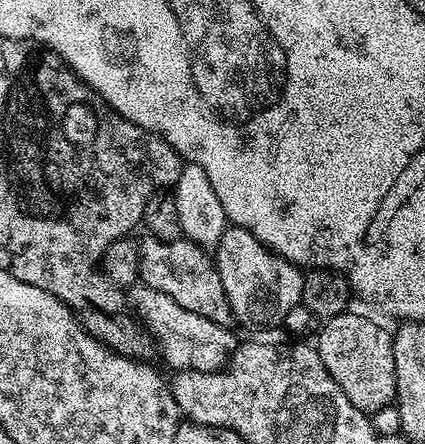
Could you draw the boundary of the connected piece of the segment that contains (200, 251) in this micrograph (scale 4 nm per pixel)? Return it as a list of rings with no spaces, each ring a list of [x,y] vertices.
[[[148,237],[145,240],[145,243],[143,241],[139,244],[139,278],[143,286],[158,289],[158,293],[166,293],[166,297],[174,297],[178,305],[216,324],[229,326],[233,322],[234,316],[226,301],[215,260],[205,248],[185,239],[162,241]]]

